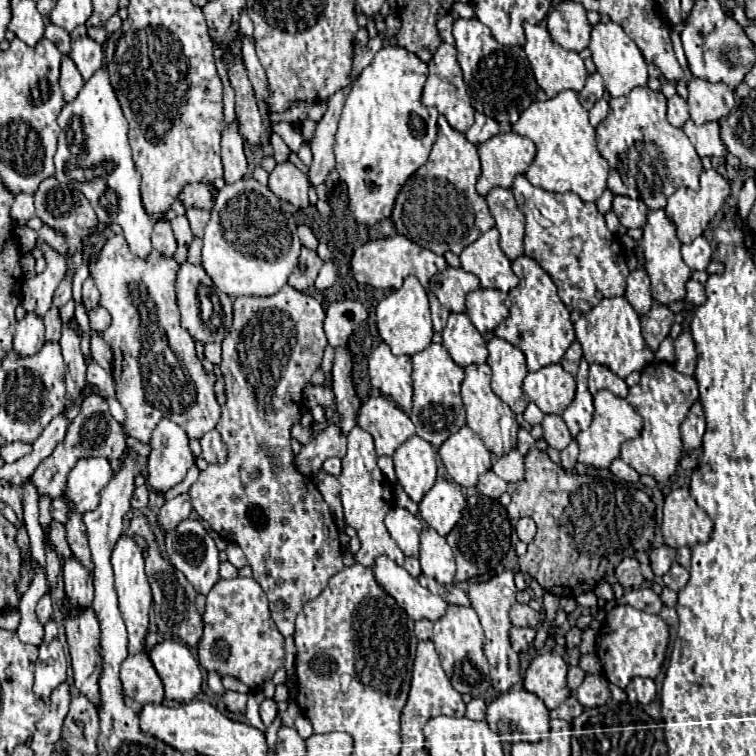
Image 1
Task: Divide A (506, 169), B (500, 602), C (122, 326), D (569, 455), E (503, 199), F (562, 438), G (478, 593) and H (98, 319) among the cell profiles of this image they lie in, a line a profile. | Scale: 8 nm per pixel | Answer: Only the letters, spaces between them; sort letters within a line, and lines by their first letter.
A
B G
C
D
E
F
H

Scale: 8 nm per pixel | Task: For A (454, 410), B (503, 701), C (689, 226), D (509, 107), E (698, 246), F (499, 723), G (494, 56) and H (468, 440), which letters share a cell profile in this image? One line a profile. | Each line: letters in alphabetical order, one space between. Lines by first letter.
A
B F
C
D G
E
H

